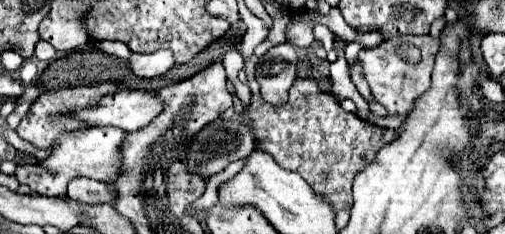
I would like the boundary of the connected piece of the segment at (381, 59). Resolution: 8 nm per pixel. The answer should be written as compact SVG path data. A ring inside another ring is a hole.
M417 35L417 49L421 51L421 61L411 65L397 53L397 47L401 43L405 43L405 39L389 39L389 41L383 41L379 47L361 49L359 53L359 61L363 65L365 79L369 81L371 95L375 97L375 101L381 101L391 115L401 115L411 111L413 103L431 87L435 55L439 53L439 39L431 35Z

